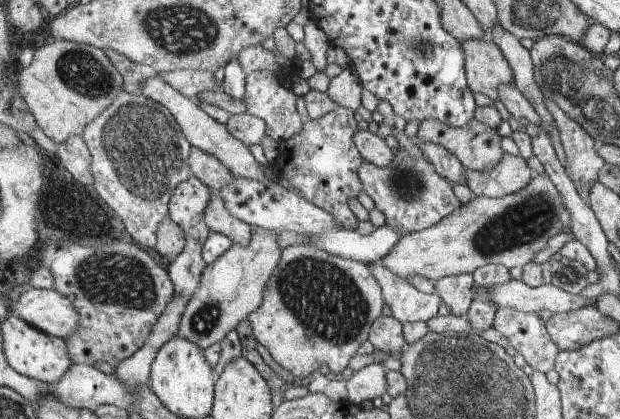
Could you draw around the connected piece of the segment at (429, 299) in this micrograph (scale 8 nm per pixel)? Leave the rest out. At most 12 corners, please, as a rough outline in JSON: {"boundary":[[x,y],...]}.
{"boundary":[[380,261],[370,267],[389,313],[407,325],[438,316],[440,295],[420,292]]}

